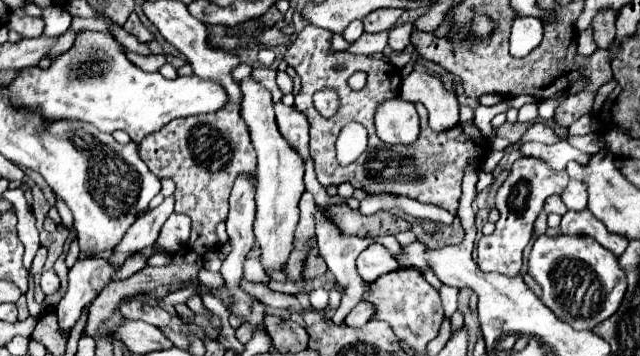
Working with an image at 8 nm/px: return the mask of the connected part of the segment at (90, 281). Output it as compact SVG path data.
M97 256L79 258L73 268L69 268L69 288L57 304L59 326L63 330L71 332L81 316L81 310L97 298L97 294L113 280L117 270L119 268L115 268L109 260Z

